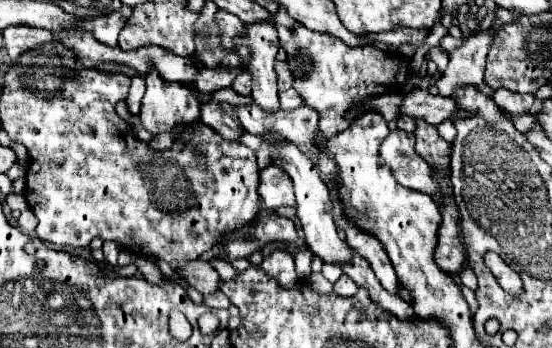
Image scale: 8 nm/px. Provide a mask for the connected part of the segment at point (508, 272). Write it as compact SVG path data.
M488 251L488 255L484 255L484 261L486 261L486 267L496 275L500 287L504 291L508 291L510 295L520 297L520 291L522 291L522 279L520 279L520 275L512 267L508 267L502 261L502 257L498 253L494 253L494 251Z

